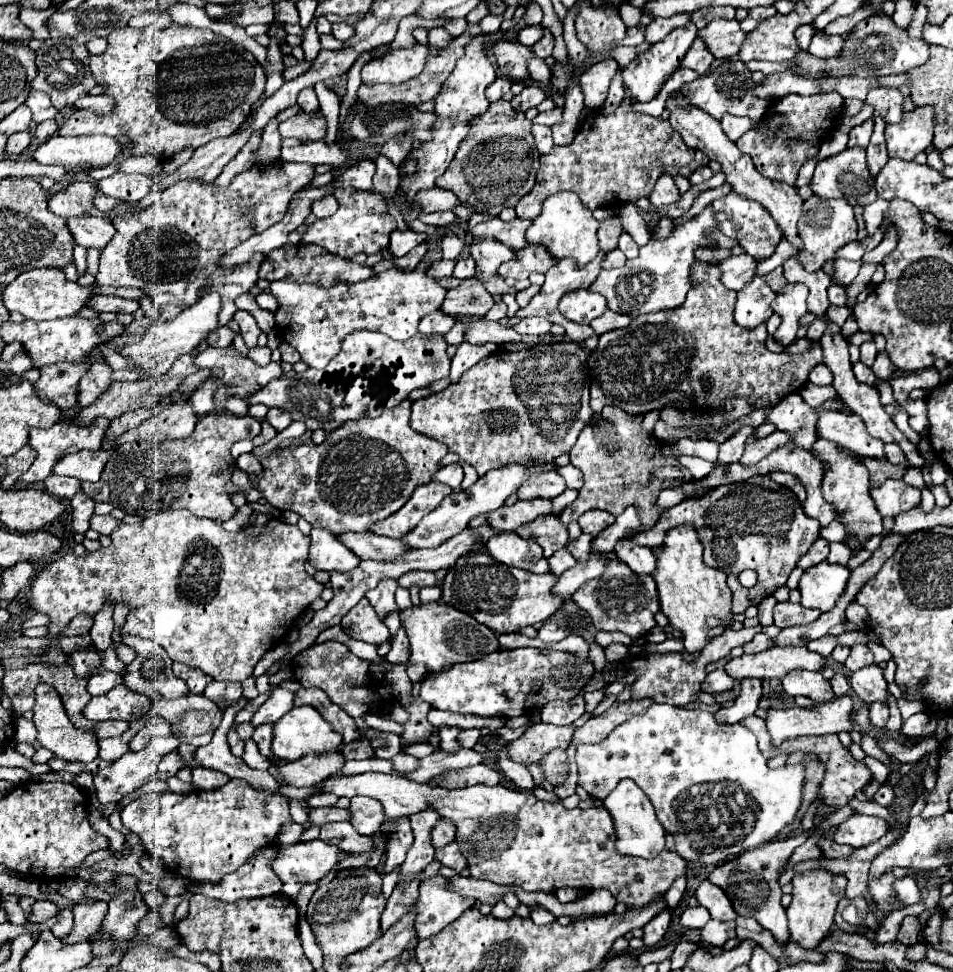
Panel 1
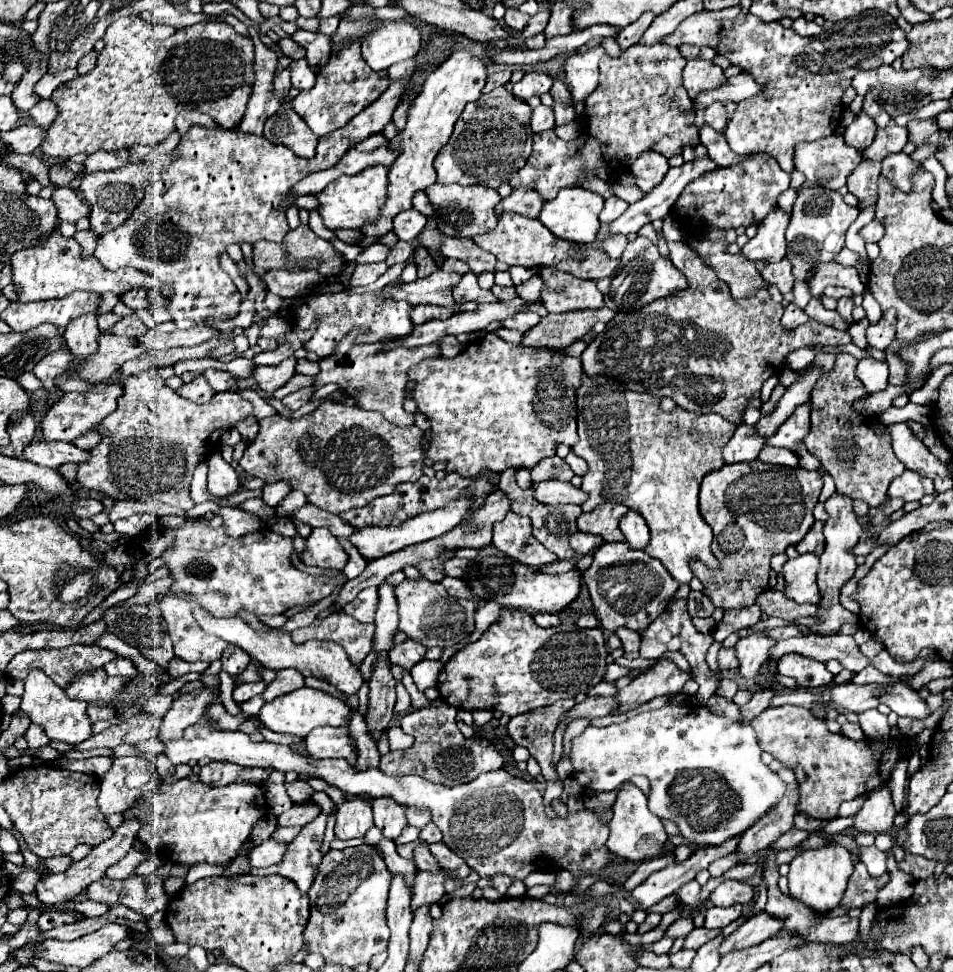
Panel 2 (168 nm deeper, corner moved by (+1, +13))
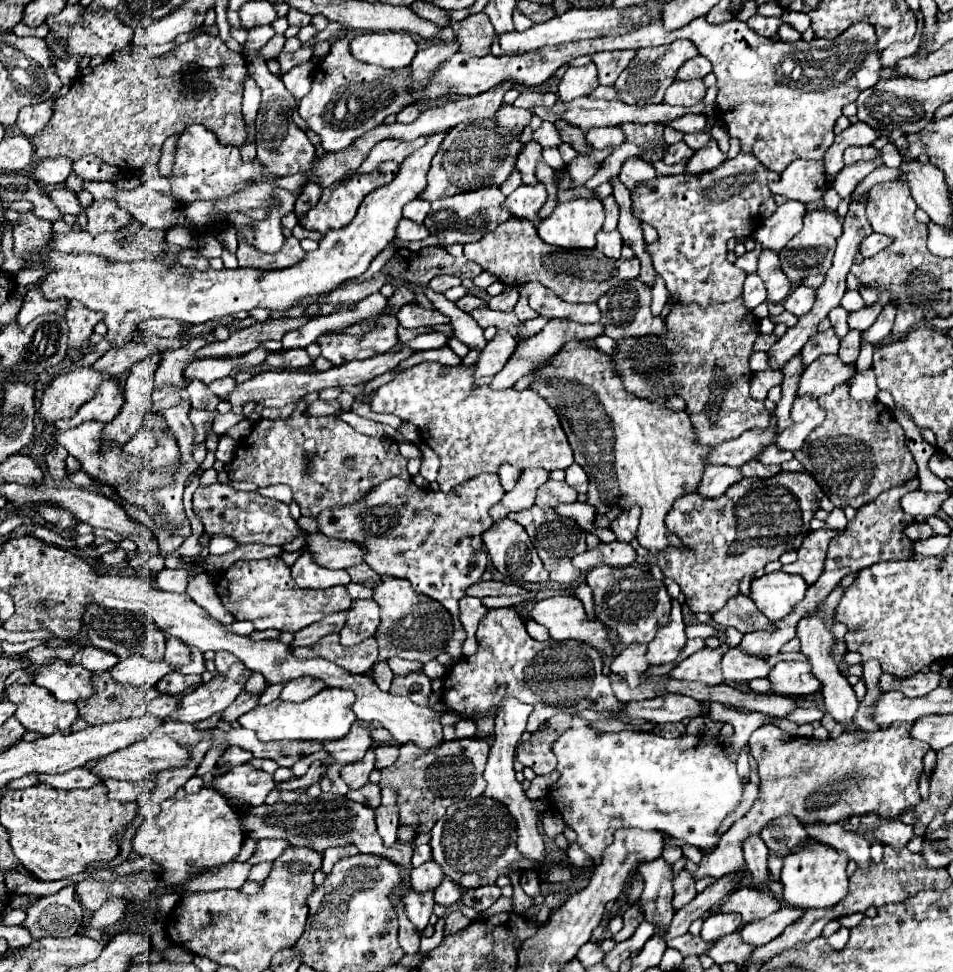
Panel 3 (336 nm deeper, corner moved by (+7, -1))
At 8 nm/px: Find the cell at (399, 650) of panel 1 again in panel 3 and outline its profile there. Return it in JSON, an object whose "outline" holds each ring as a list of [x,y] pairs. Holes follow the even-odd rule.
{"outline":[[[426,674],[396,676],[390,692],[394,696],[408,696],[418,706],[428,706],[428,700],[430,700],[430,694],[432,694],[430,678]]]}

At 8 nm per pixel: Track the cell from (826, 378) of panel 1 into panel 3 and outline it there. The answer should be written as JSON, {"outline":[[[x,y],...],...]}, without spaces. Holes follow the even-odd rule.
{"outline":[[[762,370],[762,372],[754,372],[754,380],[750,384],[750,396],[754,400],[766,400],[768,390],[772,386],[778,386],[782,382],[782,372],[780,370]]]}

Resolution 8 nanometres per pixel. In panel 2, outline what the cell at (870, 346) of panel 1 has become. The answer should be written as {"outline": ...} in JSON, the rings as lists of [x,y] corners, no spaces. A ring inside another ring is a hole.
{"outline":[[[860,320],[860,322],[854,322],[852,328],[848,330],[848,334],[852,336],[852,344],[856,344],[858,348],[866,348],[868,346],[868,340],[866,340],[866,328],[868,328],[868,320]]]}

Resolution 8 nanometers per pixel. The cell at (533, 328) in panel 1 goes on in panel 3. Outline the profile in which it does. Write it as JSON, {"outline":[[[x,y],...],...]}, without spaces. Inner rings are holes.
{"outline":[[[498,332],[496,338],[490,340],[486,348],[480,352],[474,364],[474,378],[498,374],[504,368],[506,360],[512,356],[516,344],[518,344],[518,338],[512,338],[508,332]]]}

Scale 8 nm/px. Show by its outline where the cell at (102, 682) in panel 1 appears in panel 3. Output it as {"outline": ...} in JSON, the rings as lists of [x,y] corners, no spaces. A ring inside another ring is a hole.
{"outline":[[[130,656],[126,660],[120,660],[110,670],[110,674],[120,684],[142,686],[142,684],[158,684],[158,680],[162,680],[162,676],[166,676],[174,670],[176,668],[170,668],[170,664],[164,664],[164,660],[154,662],[154,660],[146,660],[144,656]]]}

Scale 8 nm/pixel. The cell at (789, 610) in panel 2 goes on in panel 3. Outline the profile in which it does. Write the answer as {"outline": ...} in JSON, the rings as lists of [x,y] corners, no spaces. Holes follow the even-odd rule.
{"outline":[[[738,594],[738,596],[732,596],[726,606],[722,610],[718,610],[714,616],[714,622],[720,624],[720,626],[732,626],[736,630],[740,630],[742,634],[748,634],[748,632],[754,632],[754,630],[768,630],[770,628],[770,620],[758,612],[756,604],[744,596],[744,594]]]}

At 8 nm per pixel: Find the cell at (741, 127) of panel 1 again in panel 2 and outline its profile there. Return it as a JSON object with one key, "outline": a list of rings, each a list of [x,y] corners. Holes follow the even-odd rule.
{"outline":[[[712,102],[706,112],[704,112],[704,120],[718,132],[724,130],[724,126],[728,124],[728,110],[722,102]]]}

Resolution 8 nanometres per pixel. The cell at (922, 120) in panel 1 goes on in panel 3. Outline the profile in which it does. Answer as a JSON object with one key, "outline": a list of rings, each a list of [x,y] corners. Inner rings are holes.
{"outline":[[[878,158],[874,162],[860,162],[860,164],[844,166],[844,170],[836,176],[832,188],[840,194],[840,198],[850,198],[854,188],[858,186],[858,182],[862,182],[878,166],[882,166],[882,158]]]}

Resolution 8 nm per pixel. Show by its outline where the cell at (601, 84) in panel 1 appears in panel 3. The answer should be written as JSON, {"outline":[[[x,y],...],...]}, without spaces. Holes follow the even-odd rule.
{"outline":[[[594,64],[582,68],[568,68],[558,84],[558,98],[570,102],[578,96],[588,96],[598,86],[598,74]]]}

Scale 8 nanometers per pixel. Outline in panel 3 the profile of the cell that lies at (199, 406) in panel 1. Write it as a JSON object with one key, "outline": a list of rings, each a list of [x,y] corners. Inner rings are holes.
{"outline":[[[222,378],[222,380],[216,380],[216,382],[212,382],[210,384],[210,390],[216,394],[216,396],[220,396],[222,400],[226,400],[228,398],[228,394],[230,394],[230,390],[236,386],[236,382],[234,382],[234,378]]]}

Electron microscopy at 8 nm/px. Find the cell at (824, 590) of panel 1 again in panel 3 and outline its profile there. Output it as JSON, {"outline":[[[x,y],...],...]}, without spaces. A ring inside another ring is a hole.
{"outline":[[[772,572],[752,582],[750,598],[766,618],[780,620],[792,612],[792,606],[804,598],[806,590],[808,584],[802,576]]]}

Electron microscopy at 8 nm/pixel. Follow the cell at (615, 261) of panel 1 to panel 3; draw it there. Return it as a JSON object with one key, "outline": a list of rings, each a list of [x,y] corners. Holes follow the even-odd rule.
{"outline":[[[602,230],[602,232],[596,234],[596,240],[598,240],[598,244],[596,244],[596,250],[598,252],[606,254],[608,258],[620,258],[622,236],[620,236],[618,230],[614,230],[614,232],[604,232]]]}

